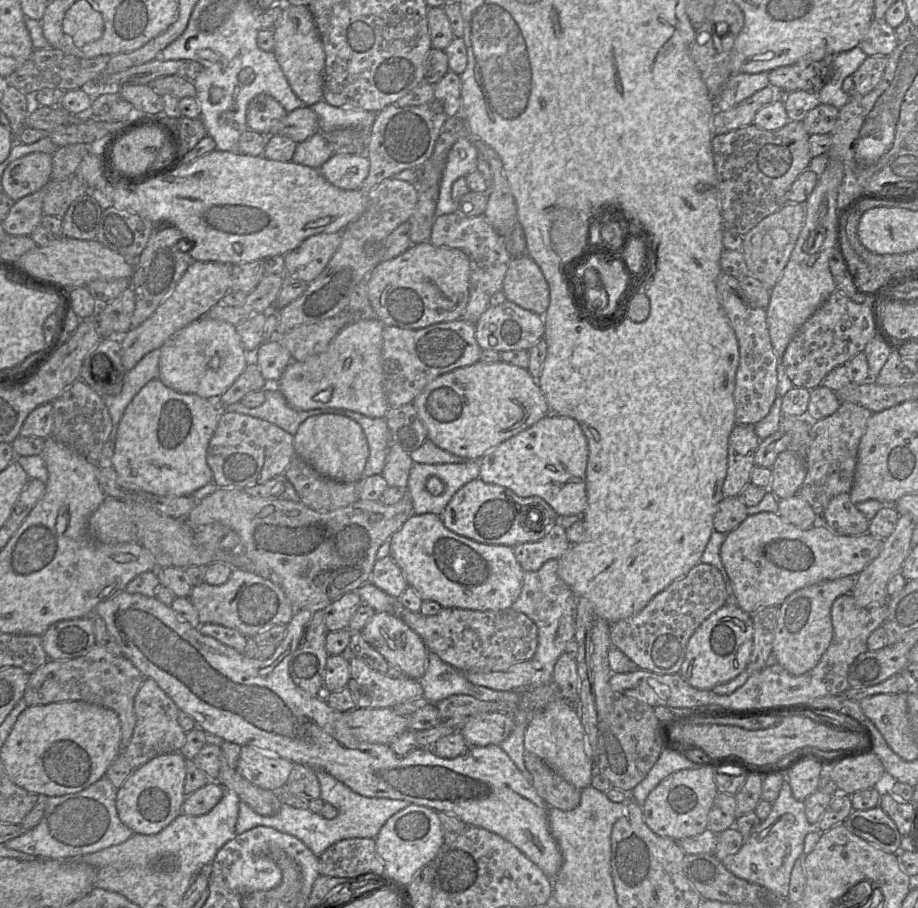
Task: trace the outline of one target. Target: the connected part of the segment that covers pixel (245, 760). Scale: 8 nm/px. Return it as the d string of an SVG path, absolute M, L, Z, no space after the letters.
M241 746L236 771L263 789L274 791L285 786L294 763L282 757L266 757L257 750Z

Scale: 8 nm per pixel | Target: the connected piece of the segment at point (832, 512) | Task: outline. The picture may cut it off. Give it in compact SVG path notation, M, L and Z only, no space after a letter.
M850 493L834 497L823 510L825 524L834 533L859 536L868 533L870 522L851 502Z

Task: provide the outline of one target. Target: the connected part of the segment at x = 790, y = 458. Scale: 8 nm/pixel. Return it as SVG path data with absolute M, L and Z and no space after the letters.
M789 449L781 452L773 466L769 490L777 499L797 495L806 476L806 463L799 454Z

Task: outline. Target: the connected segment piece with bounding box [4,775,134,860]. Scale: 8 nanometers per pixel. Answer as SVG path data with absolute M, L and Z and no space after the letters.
M104 775L86 789L63 796L39 795L44 802L40 823L4 845L36 858L75 860L128 840L134 833L119 818L116 809L117 789Z

